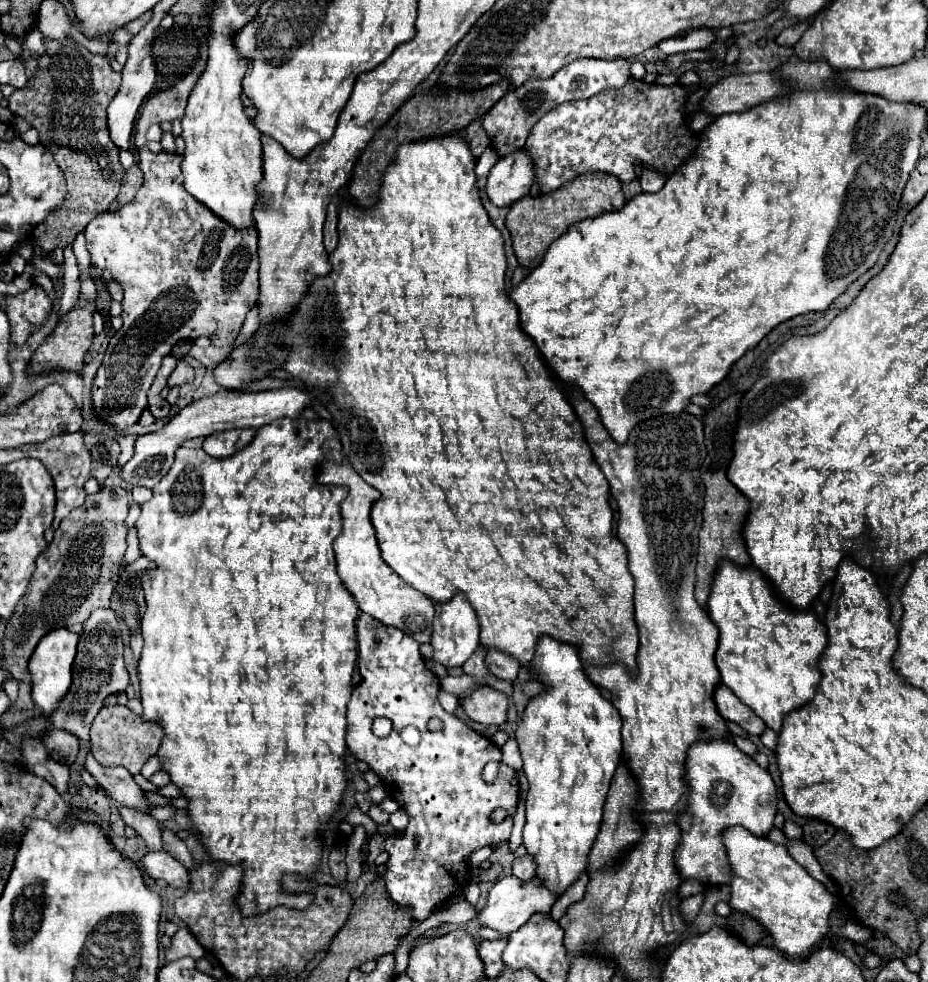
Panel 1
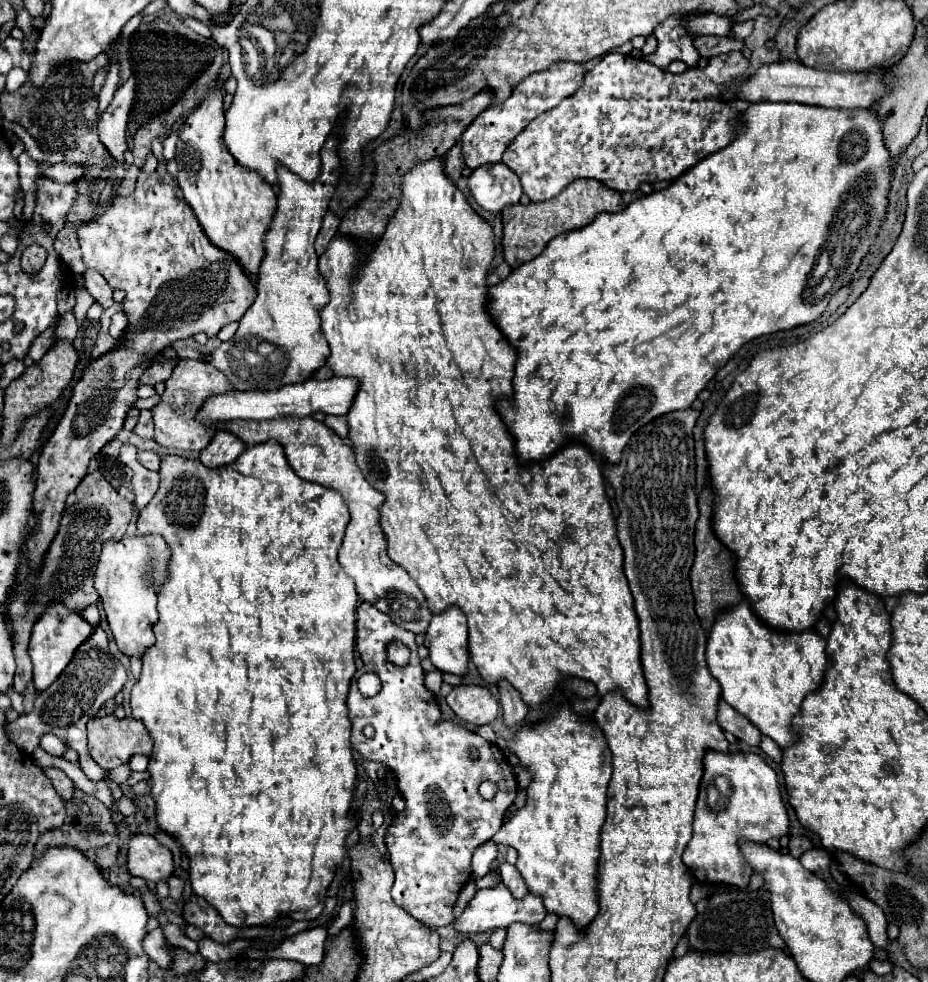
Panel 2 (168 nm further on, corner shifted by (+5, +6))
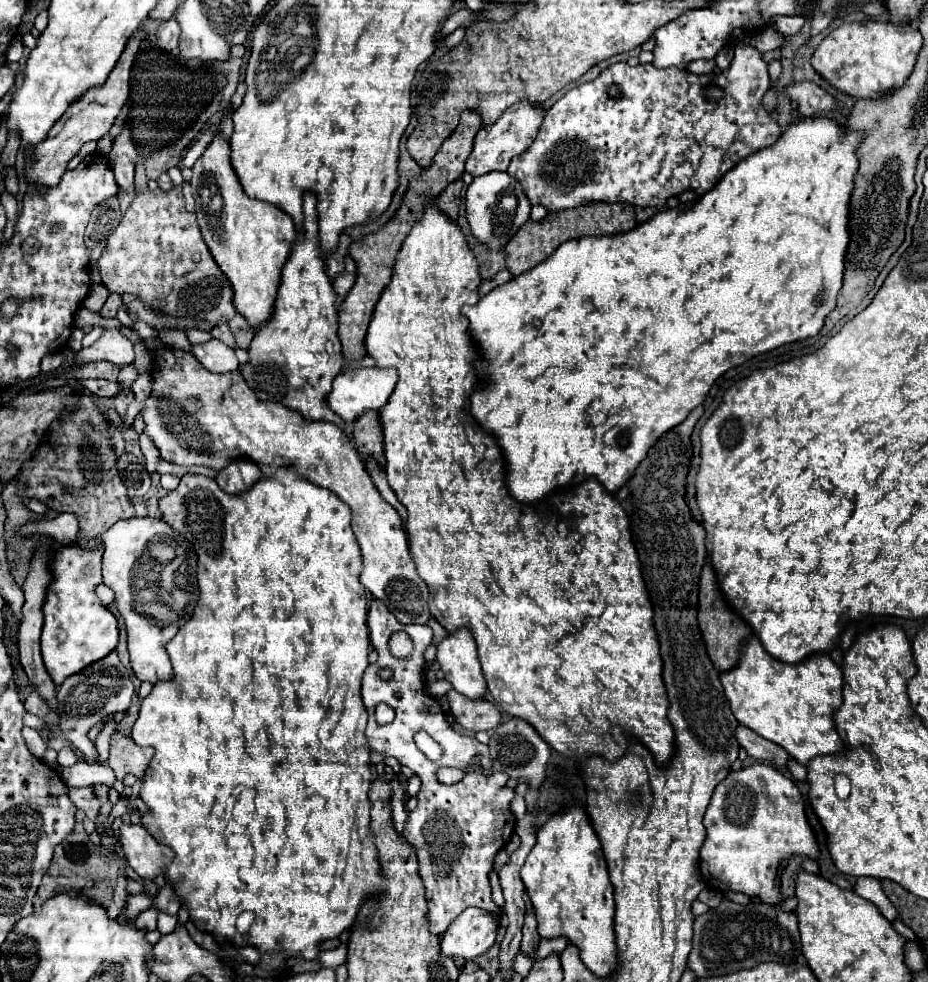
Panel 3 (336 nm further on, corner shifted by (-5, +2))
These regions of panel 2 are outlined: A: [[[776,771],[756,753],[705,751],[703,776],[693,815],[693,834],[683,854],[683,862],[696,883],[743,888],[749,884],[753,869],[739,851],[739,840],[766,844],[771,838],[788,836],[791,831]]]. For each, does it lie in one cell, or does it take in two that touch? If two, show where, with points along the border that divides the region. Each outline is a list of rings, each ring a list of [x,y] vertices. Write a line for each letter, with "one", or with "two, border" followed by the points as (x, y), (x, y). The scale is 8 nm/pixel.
A: one

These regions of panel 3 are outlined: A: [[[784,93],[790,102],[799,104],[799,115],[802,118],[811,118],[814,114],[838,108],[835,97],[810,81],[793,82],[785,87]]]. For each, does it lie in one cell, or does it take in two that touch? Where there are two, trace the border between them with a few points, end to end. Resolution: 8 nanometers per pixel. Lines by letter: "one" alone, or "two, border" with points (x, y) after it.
A: one

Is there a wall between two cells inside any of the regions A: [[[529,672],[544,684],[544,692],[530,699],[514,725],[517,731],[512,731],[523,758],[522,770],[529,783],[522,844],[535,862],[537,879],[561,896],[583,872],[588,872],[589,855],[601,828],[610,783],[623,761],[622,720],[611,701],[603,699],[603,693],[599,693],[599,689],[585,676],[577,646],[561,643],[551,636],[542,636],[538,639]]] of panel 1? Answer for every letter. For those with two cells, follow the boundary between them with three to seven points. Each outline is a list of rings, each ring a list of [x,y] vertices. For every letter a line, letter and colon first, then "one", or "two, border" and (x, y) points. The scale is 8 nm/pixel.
A: one

